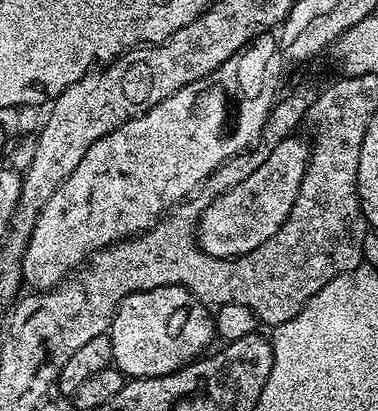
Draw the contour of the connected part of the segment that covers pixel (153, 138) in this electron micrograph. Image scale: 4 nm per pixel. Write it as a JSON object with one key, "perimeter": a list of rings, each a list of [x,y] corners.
{"perimeter":[[[186,87],[168,96],[148,112],[120,124],[108,132],[108,136],[96,140],[96,144],[84,152],[84,160],[76,164],[72,176],[68,176],[68,180],[56,188],[52,200],[44,204],[32,228],[32,236],[22,257],[25,285],[30,285],[38,292],[52,290],[69,278],[96,251],[134,235],[145,235],[163,215],[190,198],[218,166],[239,154],[239,151],[249,150],[262,137],[261,129],[267,118],[265,106],[260,100],[247,101],[244,108],[241,117],[228,117],[225,102],[219,99],[217,93],[199,91],[192,96],[190,88]]]}

